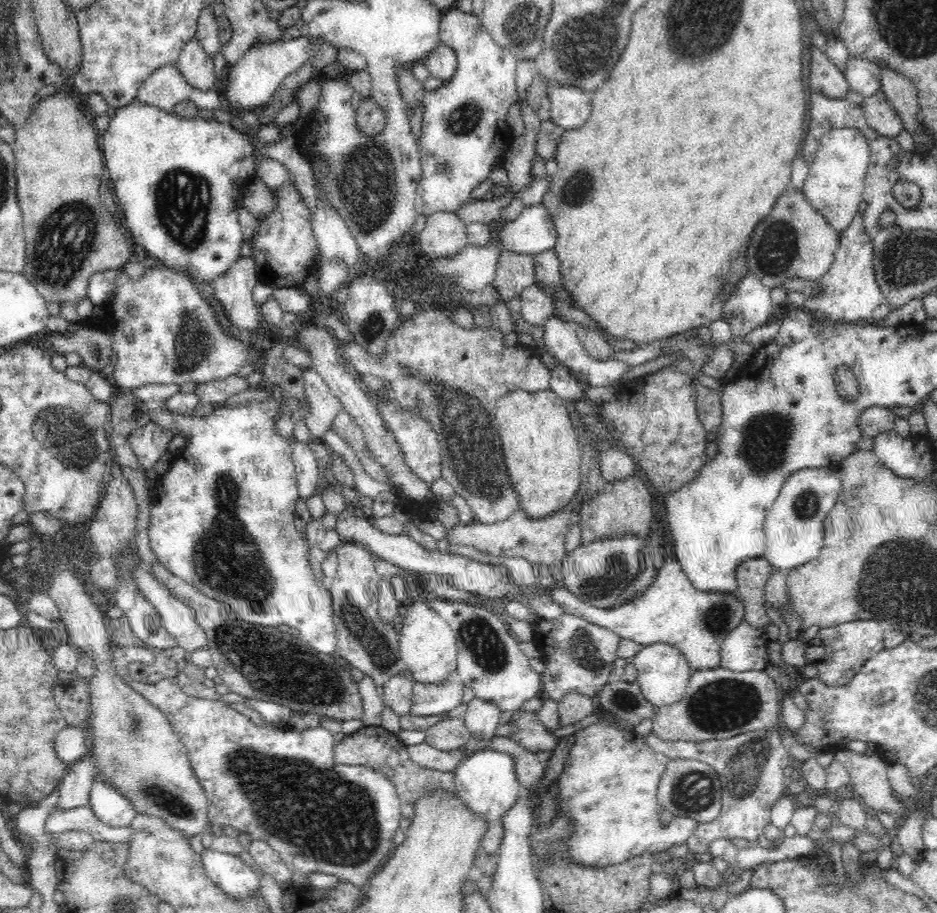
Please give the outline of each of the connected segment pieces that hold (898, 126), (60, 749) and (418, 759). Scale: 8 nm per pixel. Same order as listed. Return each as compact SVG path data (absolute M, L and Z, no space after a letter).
M882 91L876 92L874 96L864 97L860 105L867 125L878 134L895 139L902 132L903 119Z
M84 725L67 726L56 736L56 754L67 764L80 760L88 752L89 747L92 747L92 743Z
M426 741L420 744L407 745L407 749L409 757L416 764L442 772L455 771L465 757L460 749L441 751L430 746Z

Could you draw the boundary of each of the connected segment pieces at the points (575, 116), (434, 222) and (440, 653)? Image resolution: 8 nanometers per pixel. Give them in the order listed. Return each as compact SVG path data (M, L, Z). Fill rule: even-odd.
M567 83L548 84L550 118L565 131L580 128L590 116L594 93Z
M444 210L427 215L423 231L418 241L423 258L444 258L454 256L469 244L467 224L453 212Z
M415 594L412 604L406 607L403 621L400 626L400 656L406 663L407 673L420 684L442 684L446 678L457 668L457 641L450 625L443 620L438 611L432 609L426 601L426 596Z

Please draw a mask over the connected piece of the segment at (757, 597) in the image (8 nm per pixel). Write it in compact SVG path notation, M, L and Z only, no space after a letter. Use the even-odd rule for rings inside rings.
M763 557L743 560L736 569L737 592L745 602L745 620L764 632L772 622L765 611L765 588L771 574L778 572Z

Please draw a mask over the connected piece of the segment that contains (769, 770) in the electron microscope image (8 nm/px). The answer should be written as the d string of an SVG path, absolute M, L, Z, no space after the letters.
M776 727L768 730L753 730L724 738L704 742L668 742L658 738L653 731L644 742L655 753L666 755L672 760L700 760L715 768L721 782L721 811L716 820L696 825L685 843L692 853L708 853L711 845L719 839L747 840L758 844L765 826L771 823L771 810L776 801L784 795L791 795L784 785L784 768L793 764L792 756L782 742L782 735Z

